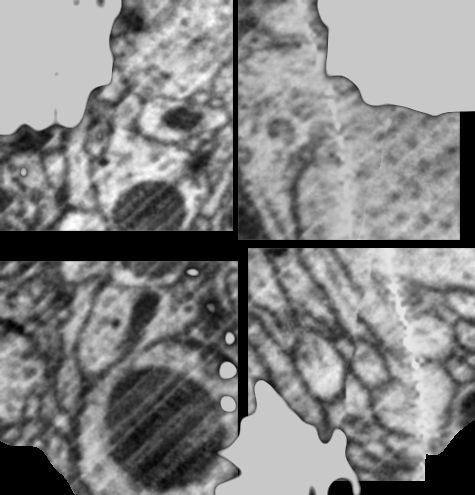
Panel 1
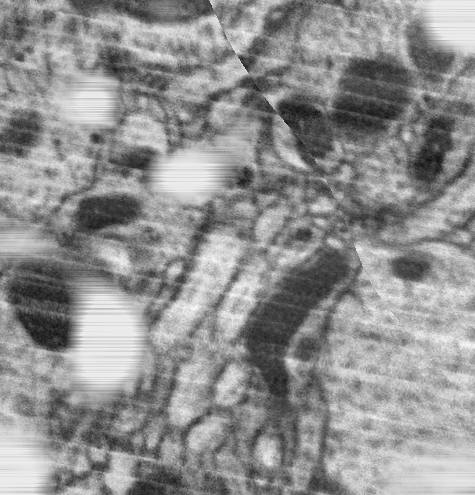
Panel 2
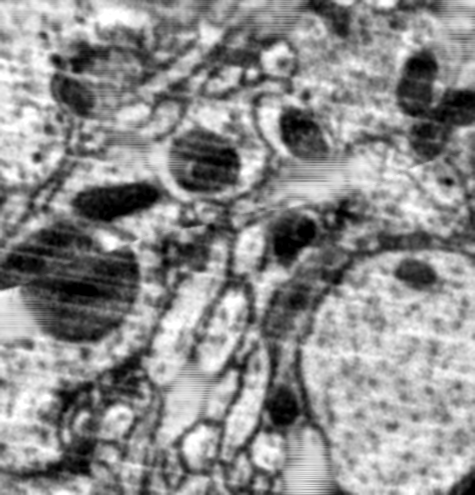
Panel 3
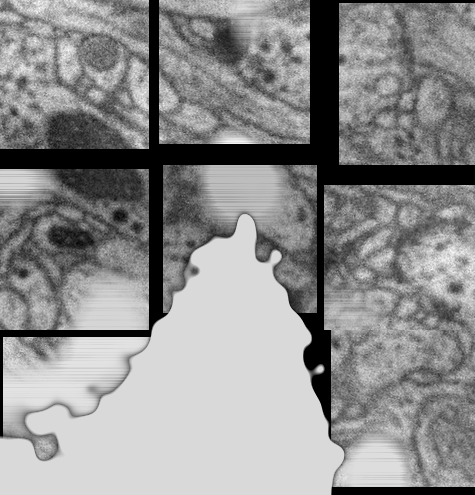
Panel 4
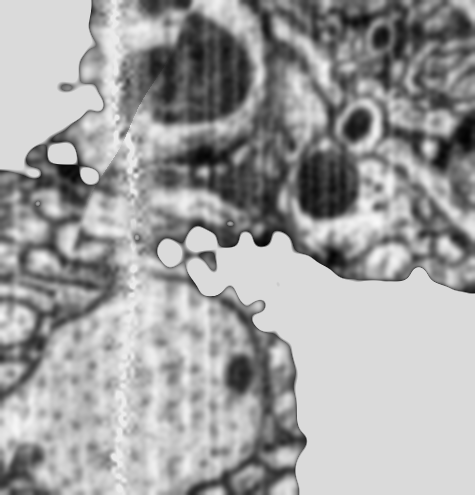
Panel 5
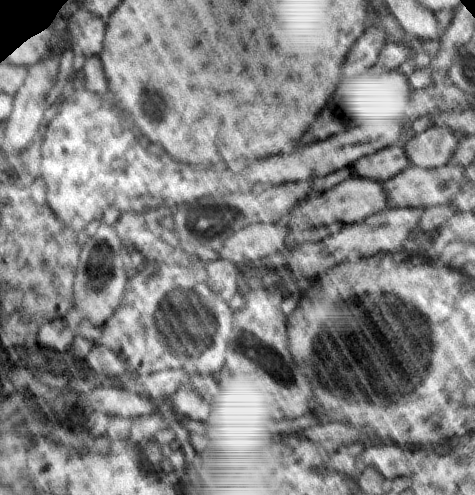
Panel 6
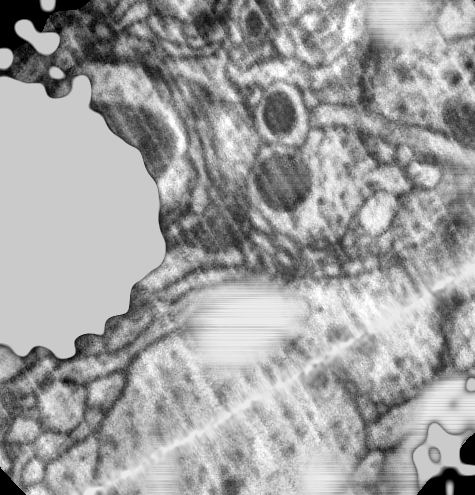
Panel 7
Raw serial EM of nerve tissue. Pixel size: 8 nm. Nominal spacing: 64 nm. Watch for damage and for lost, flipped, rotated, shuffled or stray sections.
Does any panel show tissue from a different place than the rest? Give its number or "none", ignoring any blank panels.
4

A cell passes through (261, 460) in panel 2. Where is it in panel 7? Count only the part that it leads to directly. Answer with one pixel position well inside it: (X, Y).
(62, 406)

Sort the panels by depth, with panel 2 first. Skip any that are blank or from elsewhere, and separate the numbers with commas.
2, 3, 6, 1, 5, 7

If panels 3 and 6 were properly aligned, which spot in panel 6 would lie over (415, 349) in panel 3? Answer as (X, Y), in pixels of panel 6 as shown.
(206, 54)

